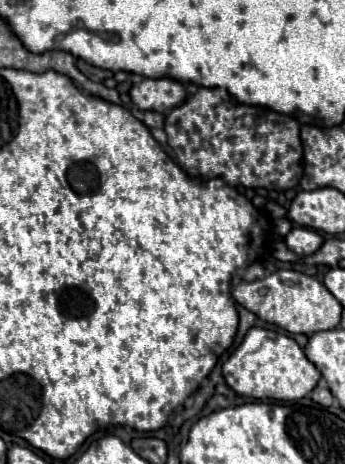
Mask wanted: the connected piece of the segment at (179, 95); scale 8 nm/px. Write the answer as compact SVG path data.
M142 78L140 84L130 88L130 98L140 110L172 110L178 102L186 100L186 90L172 78Z

